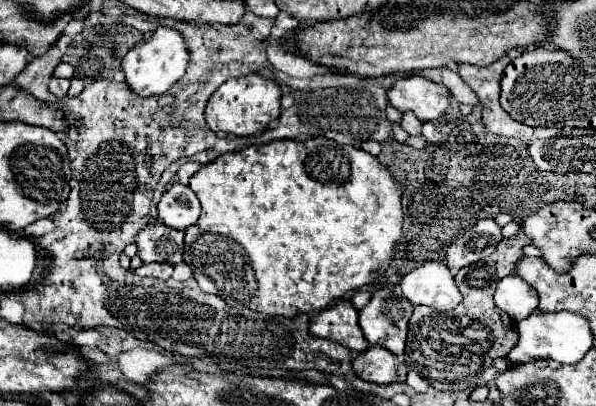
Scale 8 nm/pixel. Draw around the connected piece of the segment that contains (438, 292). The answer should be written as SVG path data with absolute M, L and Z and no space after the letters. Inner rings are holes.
M428 261L422 267L404 275L398 283L400 291L412 305L428 305L436 311L450 311L460 303L454 275L438 261Z

